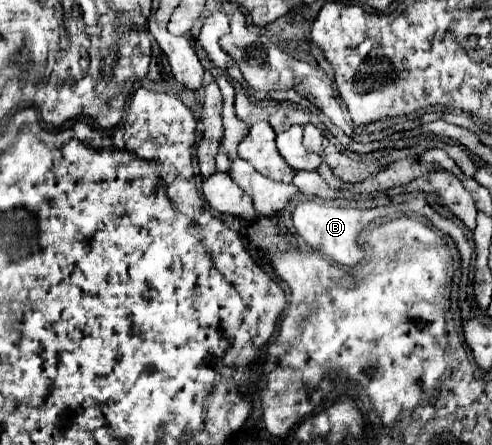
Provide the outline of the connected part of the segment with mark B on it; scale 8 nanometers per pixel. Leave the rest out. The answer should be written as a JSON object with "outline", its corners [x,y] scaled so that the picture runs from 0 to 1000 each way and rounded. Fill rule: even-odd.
{"outline":[[[612,447],[596,470],[596,510],[640,564],[652,564],[689,596],[726,596],[738,582],[738,564],[726,551],[730,519],[758,492],[774,488],[774,470],[730,470],[730,465],[681,465],[644,447]]]}

